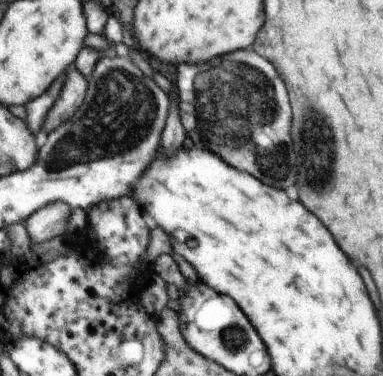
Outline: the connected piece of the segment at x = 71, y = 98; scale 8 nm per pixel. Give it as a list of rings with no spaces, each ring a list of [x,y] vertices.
[[[67,70],[63,80],[63,94],[59,94],[59,102],[55,102],[55,110],[47,114],[47,122],[43,122],[43,130],[51,132],[61,122],[73,115],[73,112],[83,103],[83,94],[87,90],[85,78],[77,70]]]

